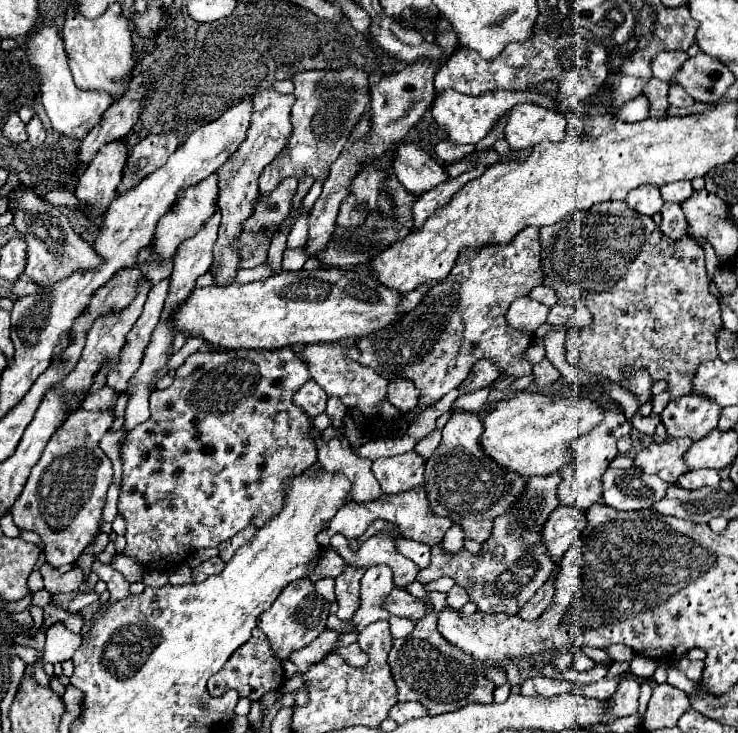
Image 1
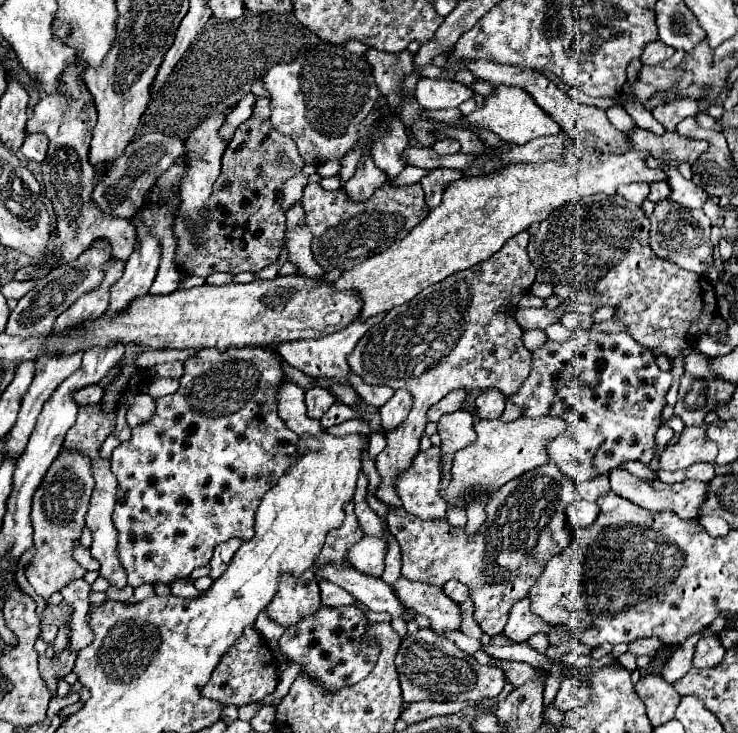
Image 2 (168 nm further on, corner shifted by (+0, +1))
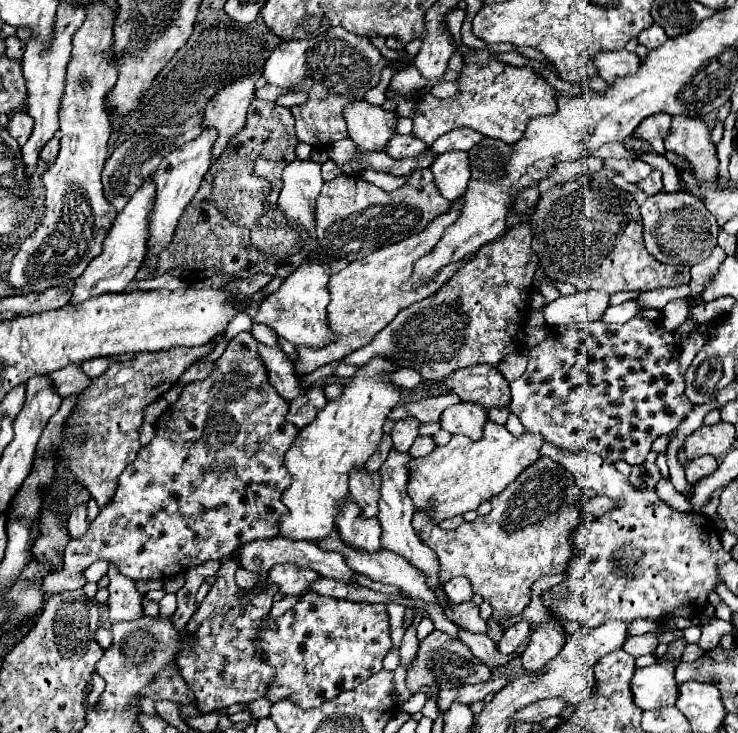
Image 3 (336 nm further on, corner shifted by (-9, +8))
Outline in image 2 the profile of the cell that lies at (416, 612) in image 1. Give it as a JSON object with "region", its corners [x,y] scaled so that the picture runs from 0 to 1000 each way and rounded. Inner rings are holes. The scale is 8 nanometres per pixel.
{"region":[[[442,772],[425,780],[431,789],[442,789],[466,802],[469,808],[474,808],[482,819],[493,821],[499,832],[526,835],[531,840],[534,859],[542,865],[542,870],[550,868],[550,849],[543,842],[547,827],[528,797],[523,797],[515,789],[493,786],[480,775],[463,775],[463,772]]]}

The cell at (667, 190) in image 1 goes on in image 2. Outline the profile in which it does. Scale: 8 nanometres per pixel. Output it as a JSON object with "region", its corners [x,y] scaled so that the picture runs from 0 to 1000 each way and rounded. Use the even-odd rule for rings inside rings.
{"region":[[[883,248],[881,251],[881,267],[878,267],[878,273],[894,276],[894,273],[902,273],[905,265],[908,265],[905,248]]]}

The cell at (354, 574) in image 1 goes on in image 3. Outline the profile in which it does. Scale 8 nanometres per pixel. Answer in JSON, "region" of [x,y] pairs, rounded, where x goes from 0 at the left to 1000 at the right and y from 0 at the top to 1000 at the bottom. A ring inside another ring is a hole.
{"region":[[[478,643],[473,648],[473,673],[481,681],[481,686],[492,694],[489,705],[511,705],[511,675],[516,664],[516,648],[508,643]]]}

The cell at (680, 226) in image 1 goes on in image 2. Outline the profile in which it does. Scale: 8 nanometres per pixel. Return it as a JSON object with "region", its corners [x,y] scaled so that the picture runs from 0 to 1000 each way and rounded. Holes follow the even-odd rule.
{"region":[[[897,273],[889,278],[886,292],[881,295],[881,336],[886,347],[900,355],[919,360],[927,368],[943,374],[959,374],[967,363],[967,341],[962,330],[962,300],[951,286],[927,284],[911,273]]]}

